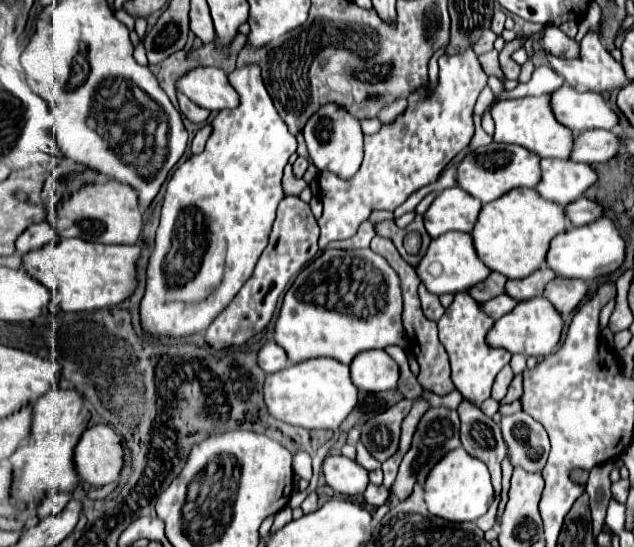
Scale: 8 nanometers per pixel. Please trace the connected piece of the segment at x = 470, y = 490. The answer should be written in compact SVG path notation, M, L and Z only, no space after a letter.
M465 449L451 451L433 467L429 479L425 481L425 503L429 511L437 517L461 523L461 521L477 521L487 513L489 505L495 501L495 491L491 485L489 469L483 461L471 457Z

